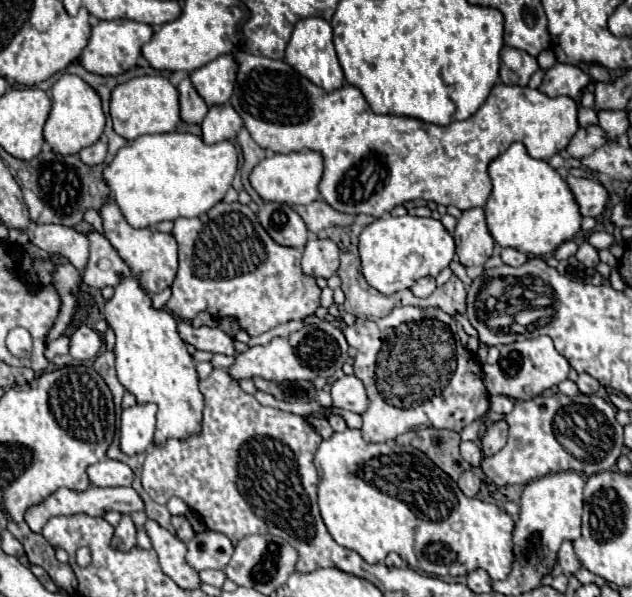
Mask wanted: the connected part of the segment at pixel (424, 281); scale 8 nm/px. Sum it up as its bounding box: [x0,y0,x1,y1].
[412,277,436,297]

